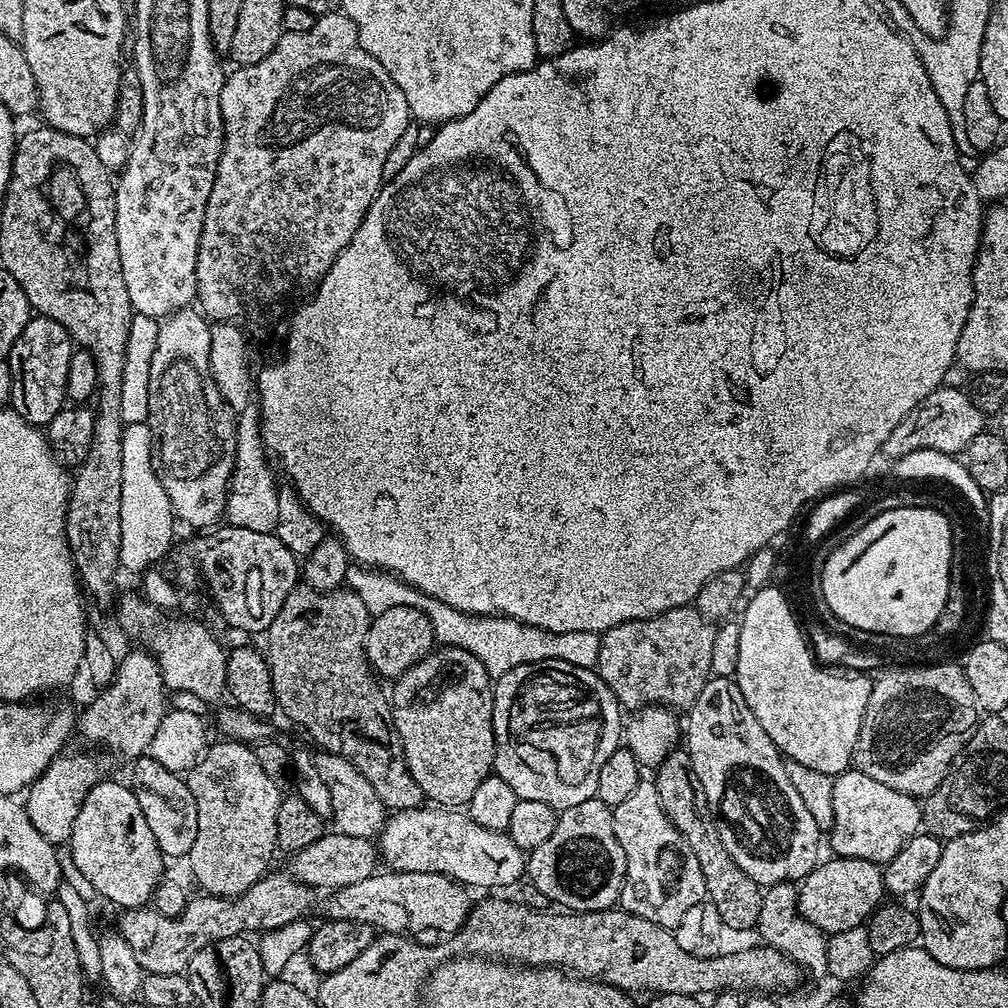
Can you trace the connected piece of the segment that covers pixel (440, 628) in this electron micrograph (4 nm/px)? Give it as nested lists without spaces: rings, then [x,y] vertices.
[[[421,595],[419,599],[415,601],[415,606],[430,618],[437,641],[449,648],[461,648],[474,654],[474,658],[486,666],[493,678],[514,670],[514,666],[537,664],[543,660],[561,660],[591,669],[595,669],[598,662],[599,632],[551,632],[523,624],[509,616],[473,616],[459,612],[454,610],[454,606],[446,606],[446,602],[438,602],[433,596]]]

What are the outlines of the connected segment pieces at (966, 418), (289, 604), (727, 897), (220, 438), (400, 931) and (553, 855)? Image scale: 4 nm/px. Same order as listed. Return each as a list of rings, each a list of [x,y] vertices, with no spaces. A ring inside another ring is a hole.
[[[941,386],[932,391],[902,418],[893,433],[883,443],[881,453],[890,460],[898,459],[910,452],[934,449],[950,455],[963,453],[975,436],[983,431],[984,414],[974,406],[971,397],[956,388]]]
[[[297,586],[286,598],[271,625],[266,631],[268,650],[266,657],[272,672],[272,684],[276,703],[281,713],[285,712],[296,724],[301,724],[312,735],[317,749],[333,752],[346,758],[374,786],[385,809],[404,811],[421,807],[426,797],[414,782],[406,766],[400,739],[392,726],[392,709],[389,697],[379,688],[377,677],[364,649],[370,613],[366,602],[351,590],[316,592],[307,586]]]
[[[687,751],[673,752],[663,764],[655,769],[655,772],[654,783],[658,790],[658,798],[662,802],[662,810],[666,810],[666,814],[670,818],[670,822],[674,822],[678,834],[682,834],[682,838],[686,838],[686,842],[690,842],[690,850],[694,850],[694,854],[698,858],[698,866],[702,866],[702,878],[706,882],[706,899],[718,909],[718,914],[722,914],[725,929],[732,931],[733,928],[736,932],[744,932],[747,928],[755,929],[759,922],[759,914],[762,913],[764,892],[761,885],[756,884],[754,878],[750,878],[750,874],[746,874],[746,870],[742,870],[742,866],[738,866],[738,862],[734,862],[734,858],[730,858],[730,850],[726,850],[726,845],[722,843],[722,834],[718,834],[715,819],[704,797],[702,782],[698,782],[698,774],[694,774]]]
[[[189,306],[173,316],[167,317],[159,325],[156,332],[156,345],[152,348],[152,357],[148,360],[148,417],[146,423],[152,429],[152,458],[156,466],[156,476],[162,482],[162,490],[166,490],[171,511],[180,520],[185,520],[196,530],[208,530],[221,523],[228,507],[228,489],[232,483],[232,472],[236,469],[236,426],[237,413],[224,400],[219,387],[212,376],[210,364],[211,323],[206,319],[203,311]]]
[[[380,870],[370,878],[362,878],[362,882],[354,882],[354,886],[329,891],[328,901],[325,902],[324,908],[328,911],[327,919],[362,922],[384,934],[401,938],[408,937],[421,946],[435,946],[451,941],[451,936],[453,939],[467,922],[470,911],[468,894],[470,892],[467,887],[442,874]]]
[[[591,799],[578,802],[578,806],[563,809],[557,815],[554,834],[550,839],[542,842],[532,852],[527,853],[527,879],[546,898],[552,900],[553,905],[570,912],[606,912],[619,901],[620,891],[626,878],[626,854],[614,834],[612,825],[612,809],[608,808],[601,800]]]

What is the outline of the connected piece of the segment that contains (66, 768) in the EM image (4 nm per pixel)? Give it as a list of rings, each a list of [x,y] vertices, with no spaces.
[[[61,754],[53,760],[46,771],[27,789],[26,807],[30,822],[38,834],[57,846],[67,845],[70,834],[74,830],[74,818],[78,818],[78,810],[82,810],[82,802],[86,794],[100,783],[100,768],[88,756],[68,756]]]

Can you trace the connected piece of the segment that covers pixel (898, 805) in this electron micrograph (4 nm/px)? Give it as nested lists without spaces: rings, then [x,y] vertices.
[[[855,770],[840,773],[834,779],[834,822],[830,829],[832,848],[836,856],[846,858],[862,858],[866,862],[874,862],[881,866],[888,864],[908,839],[921,831],[921,801],[910,794],[902,794],[902,790],[890,790],[890,786],[882,786],[882,782],[870,778],[870,774],[862,774]]]

